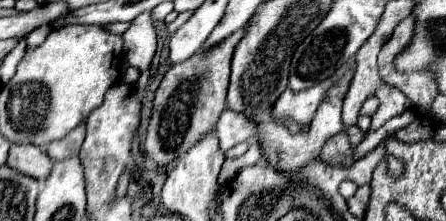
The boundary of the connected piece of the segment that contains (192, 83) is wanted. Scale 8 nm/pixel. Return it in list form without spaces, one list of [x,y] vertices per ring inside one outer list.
[[[246,26],[234,32],[230,38],[226,38],[226,42],[218,42],[218,46],[210,50],[210,54],[196,54],[186,62],[174,64],[164,74],[156,90],[152,120],[148,124],[148,134],[144,142],[146,156],[154,160],[158,166],[166,166],[178,156],[186,154],[190,146],[194,146],[210,130],[214,130],[222,110],[226,108],[230,60],[236,44],[244,38],[244,34],[246,34]]]

